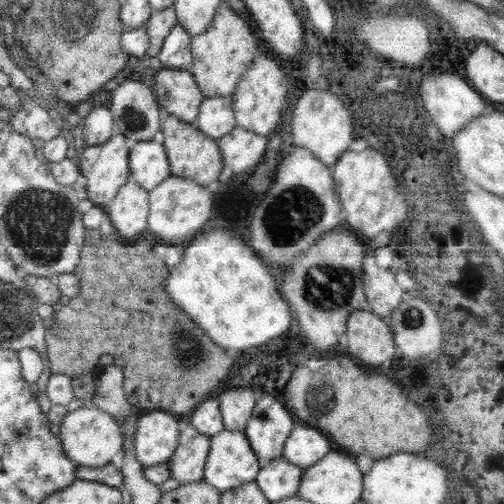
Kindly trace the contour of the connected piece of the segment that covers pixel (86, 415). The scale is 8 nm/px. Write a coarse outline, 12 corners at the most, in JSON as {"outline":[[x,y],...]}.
{"outline":[[97,407],[67,413],[59,436],[75,463],[119,460],[124,436]]}

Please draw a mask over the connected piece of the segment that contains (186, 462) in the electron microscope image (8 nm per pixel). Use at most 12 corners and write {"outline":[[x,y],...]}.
{"outline":[[182,426],[178,449],[169,460],[180,485],[199,481],[210,436]]}

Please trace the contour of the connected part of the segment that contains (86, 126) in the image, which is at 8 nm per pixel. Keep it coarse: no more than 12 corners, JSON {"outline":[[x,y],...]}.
{"outline":[[93,110],[79,133],[85,146],[102,146],[115,134],[113,111]]}

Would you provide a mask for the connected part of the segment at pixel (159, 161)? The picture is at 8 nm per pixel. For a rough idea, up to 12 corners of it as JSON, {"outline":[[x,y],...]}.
{"outline":[[136,141],[131,180],[150,192],[172,175],[164,143]]}

